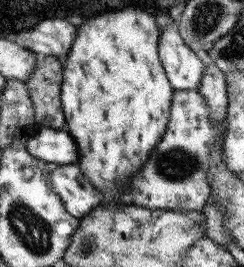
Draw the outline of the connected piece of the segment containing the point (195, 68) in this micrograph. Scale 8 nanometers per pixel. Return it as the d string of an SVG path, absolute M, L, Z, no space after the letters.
M168 21L160 37L160 61L174 90L196 90L200 87L207 61L199 57L180 36L178 22Z

